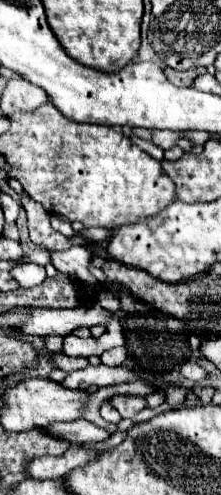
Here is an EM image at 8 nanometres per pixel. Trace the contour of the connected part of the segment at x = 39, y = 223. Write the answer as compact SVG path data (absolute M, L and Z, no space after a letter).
M22 193L20 201L22 201L22 207L28 213L28 231L30 231L32 243L36 243L38 247L44 247L48 251L64 251L64 249L70 249L74 245L86 245L86 241L78 235L68 239L68 237L60 235L58 231L54 231L50 227L48 211L40 203L30 199L30 195Z

